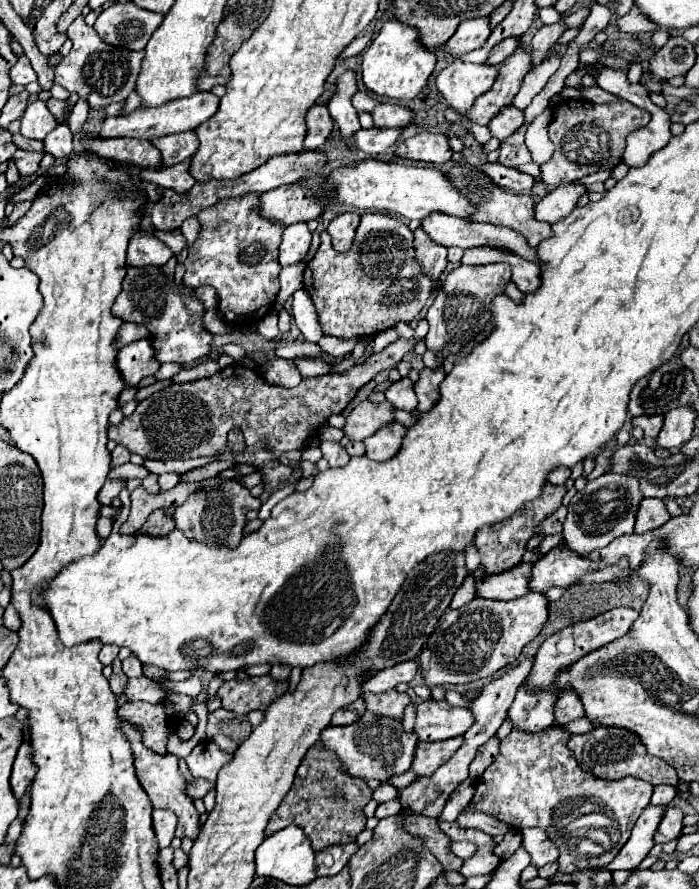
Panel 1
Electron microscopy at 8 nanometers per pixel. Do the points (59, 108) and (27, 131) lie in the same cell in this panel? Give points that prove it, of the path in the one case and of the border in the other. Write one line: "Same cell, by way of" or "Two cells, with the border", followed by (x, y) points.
Two cells, with the border (46, 103), (48, 110), (54, 115), (57, 125)

